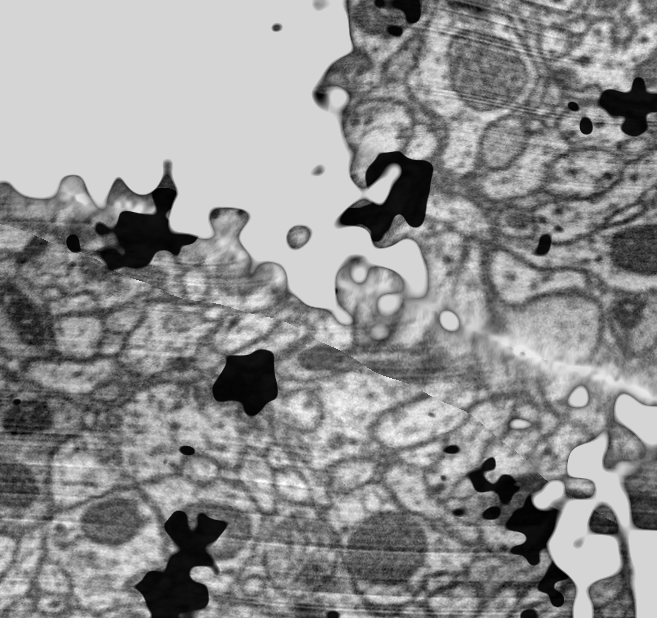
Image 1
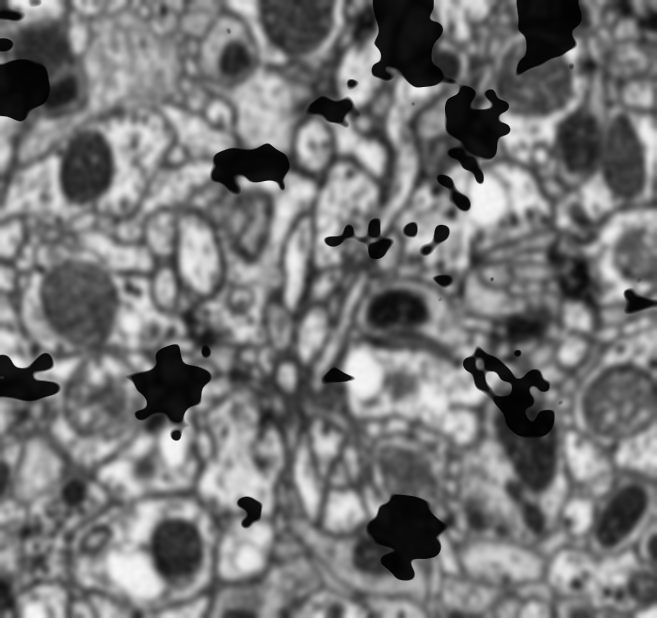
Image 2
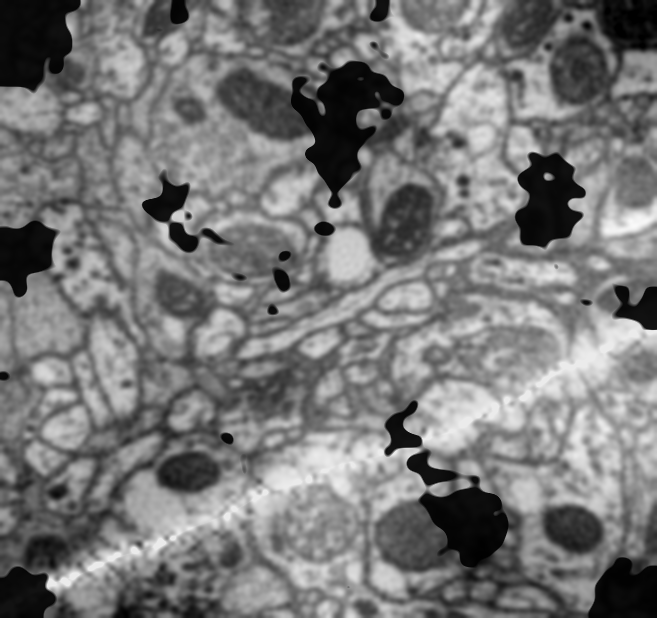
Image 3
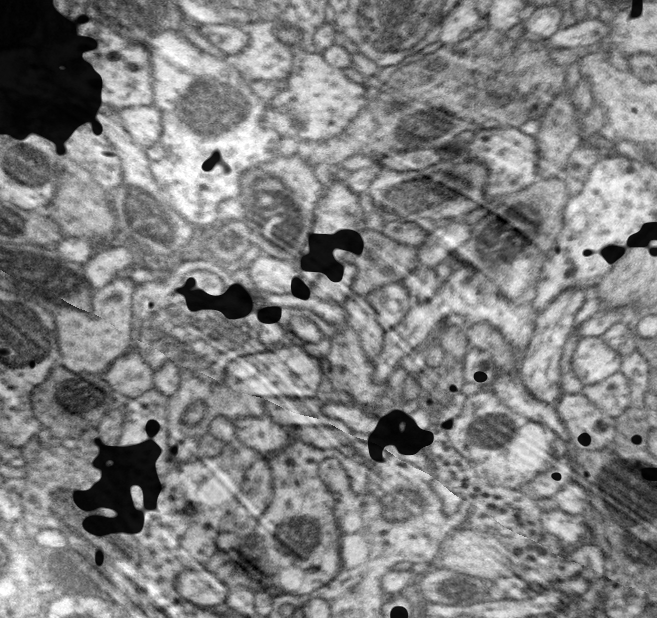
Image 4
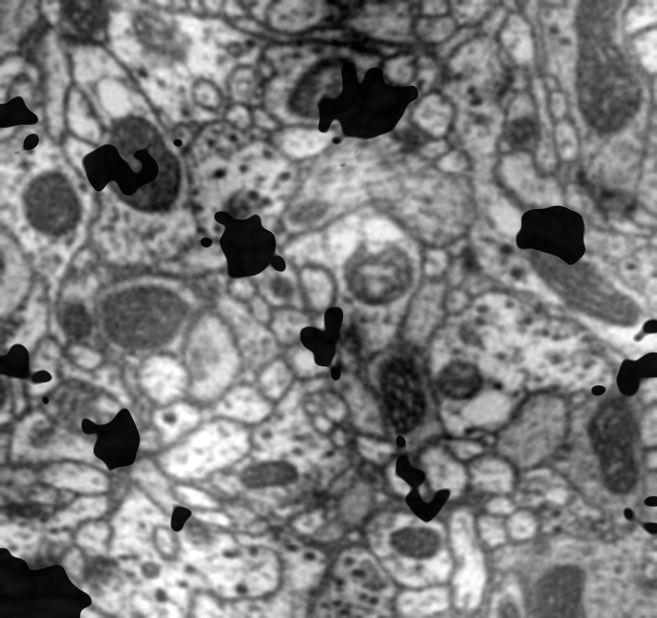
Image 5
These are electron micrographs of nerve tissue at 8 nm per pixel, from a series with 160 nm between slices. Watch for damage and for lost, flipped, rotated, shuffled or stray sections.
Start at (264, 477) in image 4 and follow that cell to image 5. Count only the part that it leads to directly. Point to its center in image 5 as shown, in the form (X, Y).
(92, 538)

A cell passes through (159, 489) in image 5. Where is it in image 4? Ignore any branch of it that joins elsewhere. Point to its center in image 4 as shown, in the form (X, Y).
(322, 439)

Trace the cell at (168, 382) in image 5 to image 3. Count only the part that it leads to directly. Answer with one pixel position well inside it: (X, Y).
(412, 297)

